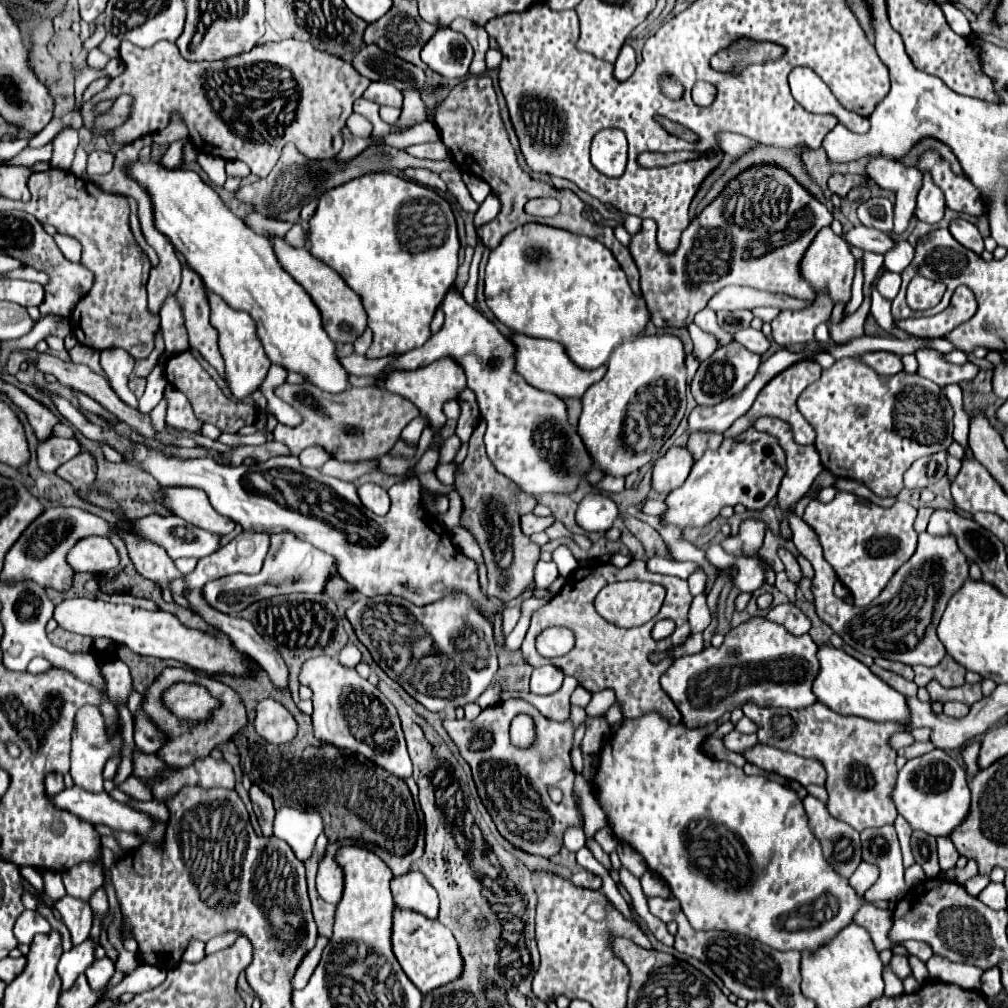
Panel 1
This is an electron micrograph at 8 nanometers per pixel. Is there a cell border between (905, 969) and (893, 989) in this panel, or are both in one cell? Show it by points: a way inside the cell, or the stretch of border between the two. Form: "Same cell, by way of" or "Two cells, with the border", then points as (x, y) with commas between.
Two cells, with the border (893, 954), (893, 957), (890, 961), (890, 967), (898, 977), (901, 977), (901, 980), (903, 981)

